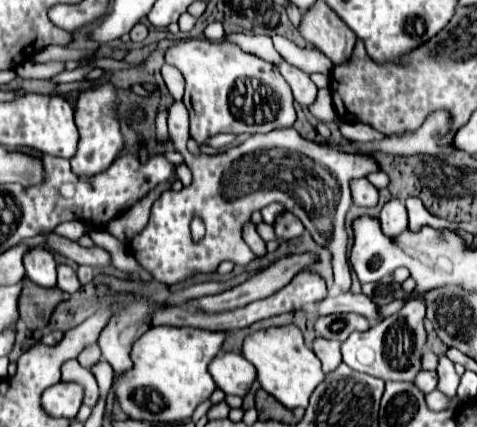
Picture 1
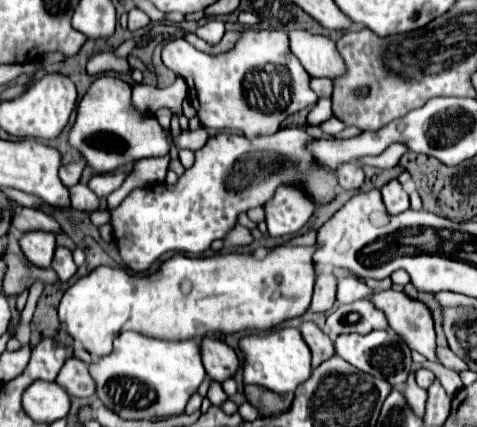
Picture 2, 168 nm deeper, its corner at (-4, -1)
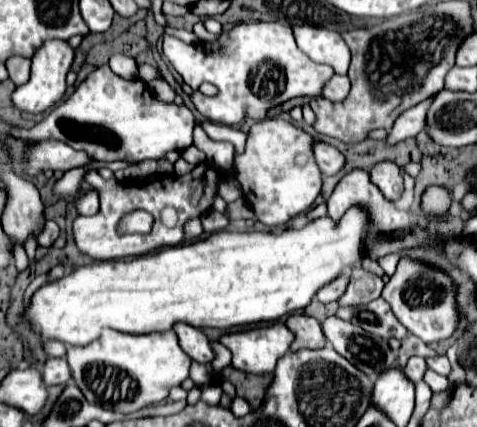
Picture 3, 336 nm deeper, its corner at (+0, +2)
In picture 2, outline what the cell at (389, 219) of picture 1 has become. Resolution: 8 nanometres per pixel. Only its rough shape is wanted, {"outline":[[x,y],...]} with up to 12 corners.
{"outline":[[392,179],[382,189],[382,199],[390,215],[410,209],[402,185]]}

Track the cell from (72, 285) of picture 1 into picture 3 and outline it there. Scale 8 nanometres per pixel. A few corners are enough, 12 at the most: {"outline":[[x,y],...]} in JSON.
{"outline":[[54,220],[44,222],[44,230],[40,230],[42,246],[48,246],[60,234],[58,224]]}

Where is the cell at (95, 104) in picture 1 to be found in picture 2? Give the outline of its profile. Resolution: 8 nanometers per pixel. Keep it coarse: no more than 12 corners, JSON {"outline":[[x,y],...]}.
{"outline":[[82,157],[60,167],[66,187],[78,185],[86,161]]}

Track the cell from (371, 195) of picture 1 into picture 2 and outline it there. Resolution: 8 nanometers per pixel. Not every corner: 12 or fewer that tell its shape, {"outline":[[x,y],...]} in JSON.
{"outline":[[356,163],[338,167],[338,183],[344,189],[360,189],[364,171]]}

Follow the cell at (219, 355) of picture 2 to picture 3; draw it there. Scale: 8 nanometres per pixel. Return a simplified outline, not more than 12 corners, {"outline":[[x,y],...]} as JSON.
{"outline":[[194,326],[172,328],[182,350],[196,362],[212,362],[208,336]]}

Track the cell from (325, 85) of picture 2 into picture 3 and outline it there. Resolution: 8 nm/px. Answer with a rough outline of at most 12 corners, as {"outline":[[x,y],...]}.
{"outline":[[334,74],[322,96],[340,102],[350,92],[348,76]]}

